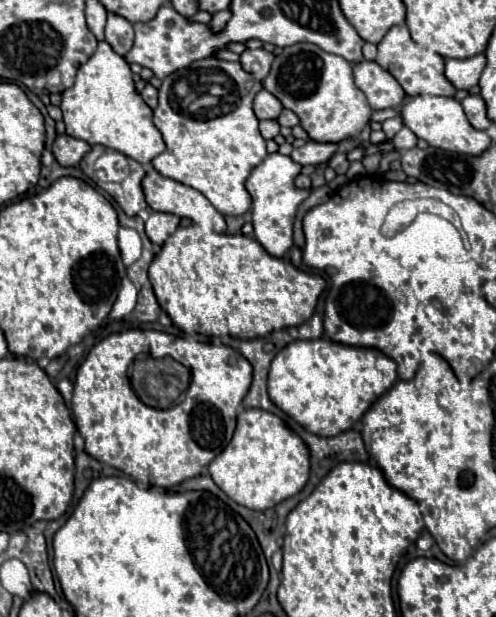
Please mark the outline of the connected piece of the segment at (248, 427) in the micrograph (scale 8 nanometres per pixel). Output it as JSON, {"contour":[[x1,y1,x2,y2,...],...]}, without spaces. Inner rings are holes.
{"contour":[[244,408,238,414,236,432,230,444,208,466,208,474,216,486,236,504,250,510,266,510,298,494,308,482,308,472,310,452,306,450,302,438,298,438,298,434,290,430,276,414,250,408]]}

